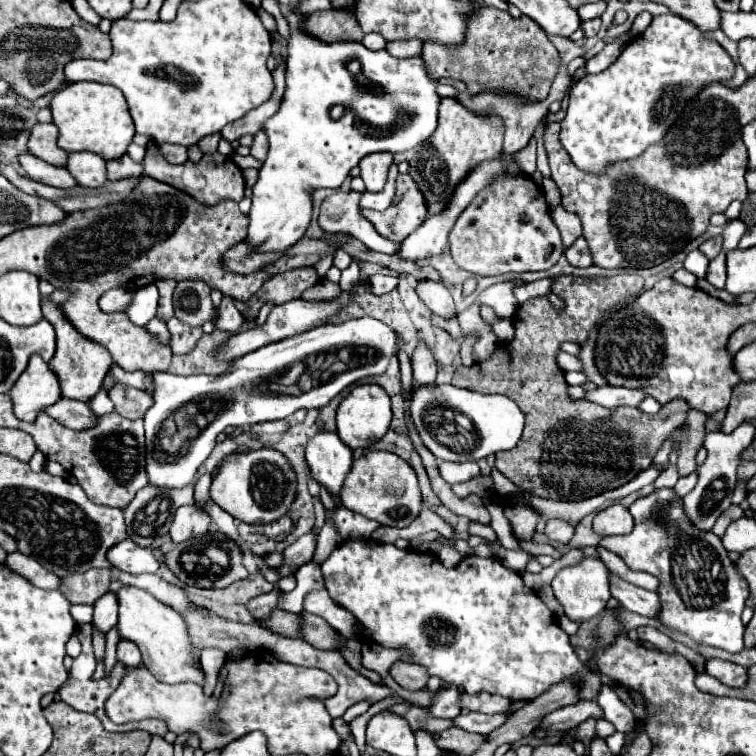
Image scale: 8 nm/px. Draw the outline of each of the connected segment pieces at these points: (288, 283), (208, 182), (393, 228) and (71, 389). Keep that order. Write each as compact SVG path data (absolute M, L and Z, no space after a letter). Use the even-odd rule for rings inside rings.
M298 267L280 275L270 277L262 289L248 301L248 315L246 319L256 319L260 307L266 301L272 301L274 305L282 305L292 299L300 299L302 291L318 283L318 275L312 267Z
M150 145L146 147L146 157L142 161L144 165L144 173L152 179L158 179L162 183L168 183L180 191L186 191L190 193L194 199L198 199L200 203L204 205L214 205L222 199L234 199L234 201L240 201L244 197L244 177L242 177L242 169L230 161L230 157L224 157L222 153L214 151L214 153L206 153L198 163L192 163L192 161L186 161L182 165L172 165L168 163L158 145Z
M398 175L396 197L386 211L362 209L362 215L376 227L376 231L394 243L402 243L428 215L424 193L410 175Z
M46 297L42 301L42 313L44 313L44 319L50 321L56 329L56 355L50 361L50 367L60 379L62 397L78 399L78 401L92 399L98 393L104 375L112 367L112 357L110 357L108 349L98 345L96 341L88 341L86 337L82 337L82 333L78 333L74 329L74 325L70 325L68 317L62 313L60 303L50 301L50 297Z

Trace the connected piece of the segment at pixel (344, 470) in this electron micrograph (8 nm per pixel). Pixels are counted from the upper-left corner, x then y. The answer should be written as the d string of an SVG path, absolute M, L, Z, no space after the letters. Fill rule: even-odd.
M322 431L314 435L306 447L306 461L312 479L316 479L332 499L340 499L344 479L352 469L352 449L346 447L336 433Z

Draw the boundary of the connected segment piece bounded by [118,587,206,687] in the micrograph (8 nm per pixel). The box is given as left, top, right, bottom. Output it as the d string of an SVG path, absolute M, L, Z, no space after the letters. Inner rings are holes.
M124 587L118 591L118 631L122 639L130 639L138 645L142 651L142 663L158 681L162 683L184 683L194 681L198 685L206 685L206 675L198 667L200 655L190 645L190 635L184 623L184 617L168 607L166 603L158 601L150 593L136 589L136 587Z

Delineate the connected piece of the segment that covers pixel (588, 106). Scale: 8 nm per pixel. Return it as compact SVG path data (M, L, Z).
M674 13L658 15L650 27L632 39L620 53L620 57L602 73L586 75L570 87L566 117L560 123L560 143L582 171L602 171L608 163L634 159L650 145L660 143L664 133L680 117L682 109L694 99L706 85L724 83L734 77L736 63L726 49L708 39L692 21L686 21Z

